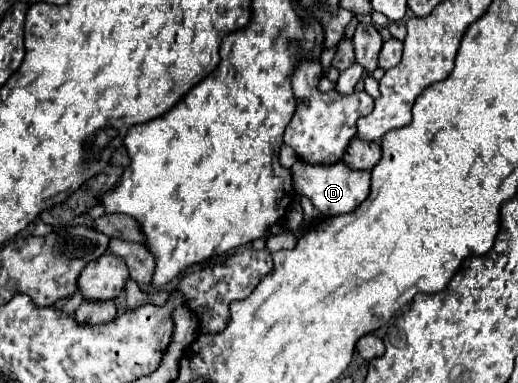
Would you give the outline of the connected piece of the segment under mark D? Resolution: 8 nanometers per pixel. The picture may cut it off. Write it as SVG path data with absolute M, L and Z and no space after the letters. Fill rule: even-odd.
M295 162L291 166L291 174L293 174L295 192L307 196L313 202L313 206L325 216L353 212L369 196L369 188L371 188L369 170L351 170L343 162L335 162L329 166L313 166L305 162Z

